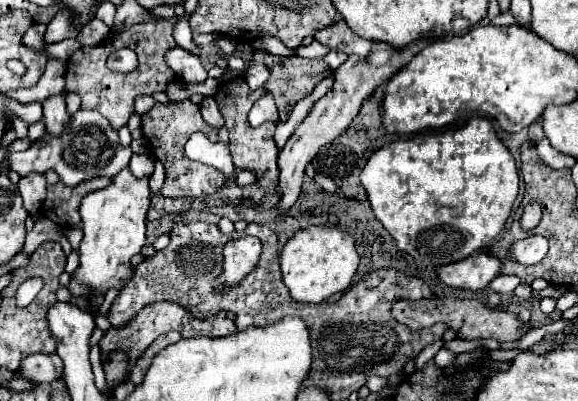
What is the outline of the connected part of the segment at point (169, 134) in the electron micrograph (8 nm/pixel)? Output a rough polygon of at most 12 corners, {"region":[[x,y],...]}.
{"region":[[155,103],[141,117],[149,151],[165,167],[165,197],[209,197],[219,169],[191,161],[185,141],[217,139],[199,105]]}

